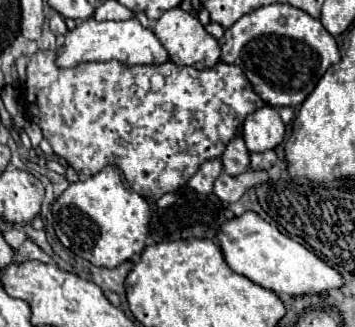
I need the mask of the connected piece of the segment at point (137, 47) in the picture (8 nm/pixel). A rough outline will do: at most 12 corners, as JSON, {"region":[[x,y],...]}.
{"region":[[85,19],[57,53],[87,61],[161,65],[169,59],[137,19]]}

